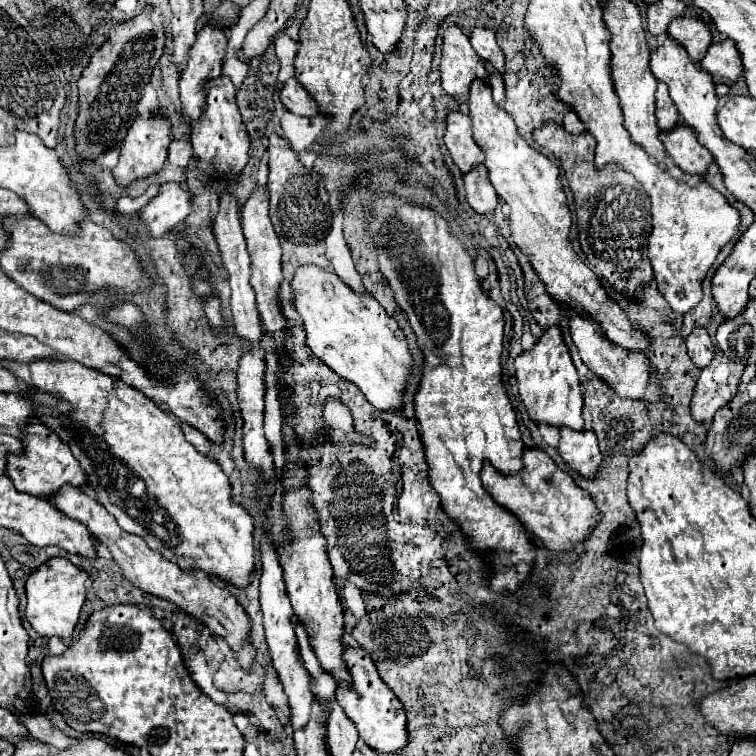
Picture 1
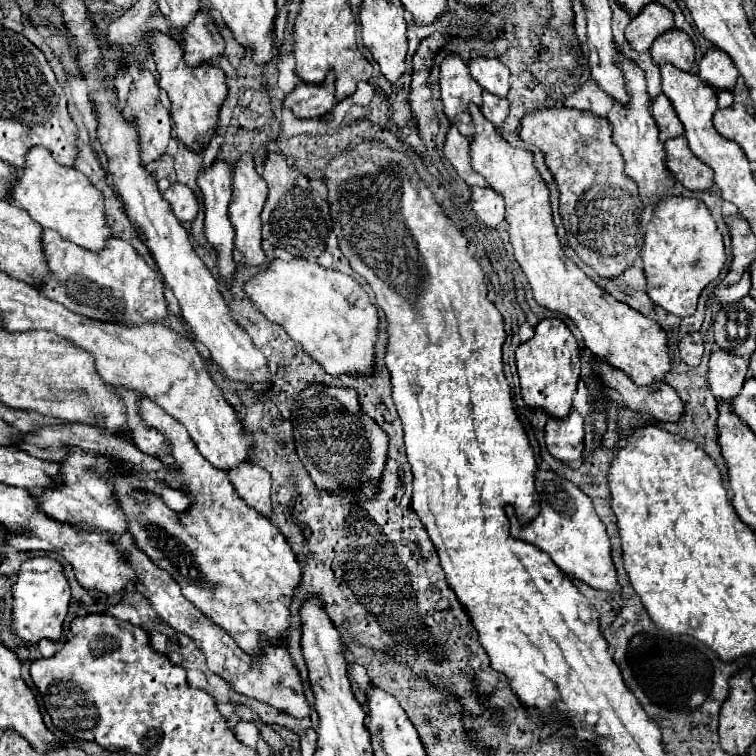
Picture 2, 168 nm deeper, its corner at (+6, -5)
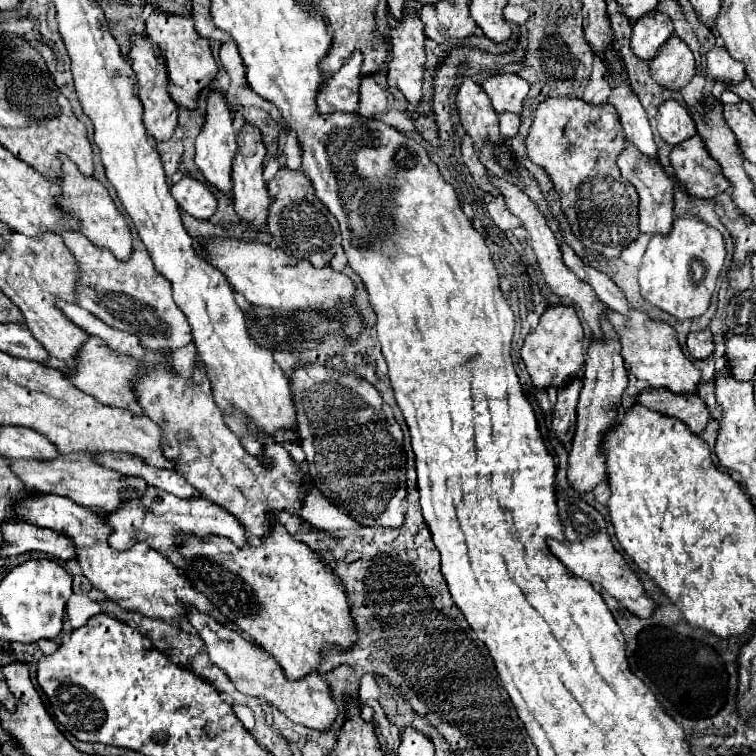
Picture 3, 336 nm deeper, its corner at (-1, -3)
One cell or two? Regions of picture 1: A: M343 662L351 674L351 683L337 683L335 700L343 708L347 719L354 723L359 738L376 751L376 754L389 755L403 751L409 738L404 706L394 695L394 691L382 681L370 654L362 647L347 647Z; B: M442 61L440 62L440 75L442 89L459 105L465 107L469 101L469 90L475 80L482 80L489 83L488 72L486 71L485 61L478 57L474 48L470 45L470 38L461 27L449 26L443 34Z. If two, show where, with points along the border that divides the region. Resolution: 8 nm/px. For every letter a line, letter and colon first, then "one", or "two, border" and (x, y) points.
A: one
B: one

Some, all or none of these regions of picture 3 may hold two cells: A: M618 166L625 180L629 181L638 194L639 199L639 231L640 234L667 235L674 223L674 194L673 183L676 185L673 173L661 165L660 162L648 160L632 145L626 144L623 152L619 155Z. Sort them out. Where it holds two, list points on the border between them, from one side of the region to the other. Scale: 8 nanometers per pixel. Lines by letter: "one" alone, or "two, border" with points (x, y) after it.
A: one

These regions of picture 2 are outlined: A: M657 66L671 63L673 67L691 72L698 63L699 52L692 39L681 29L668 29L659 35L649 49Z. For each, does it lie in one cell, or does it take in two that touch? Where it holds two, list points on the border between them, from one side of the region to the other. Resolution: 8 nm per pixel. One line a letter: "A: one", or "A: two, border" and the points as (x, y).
A: one

